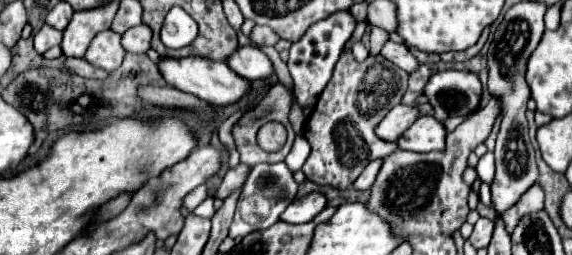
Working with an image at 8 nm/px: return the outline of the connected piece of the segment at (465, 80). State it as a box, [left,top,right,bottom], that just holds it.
[424,70,482,122]

